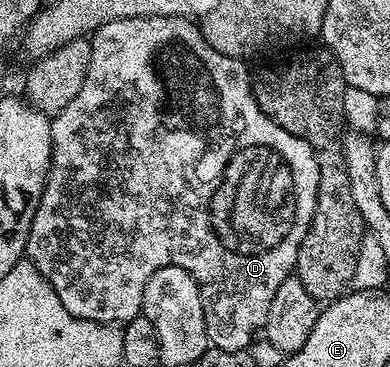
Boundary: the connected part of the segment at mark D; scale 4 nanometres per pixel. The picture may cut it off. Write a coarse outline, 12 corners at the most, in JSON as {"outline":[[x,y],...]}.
{"outline":[[186,17],[90,34],[26,260],[69,315],[199,284],[247,349],[313,147]]}

